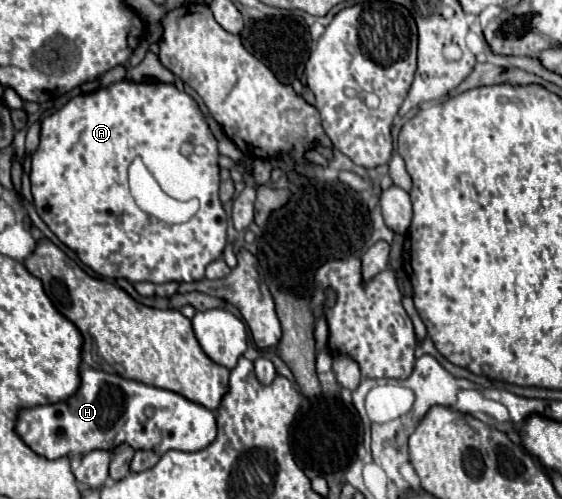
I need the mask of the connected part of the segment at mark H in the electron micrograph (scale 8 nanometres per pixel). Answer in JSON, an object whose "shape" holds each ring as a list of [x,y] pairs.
{"shape":[[[83,369],[81,387],[69,401],[21,411],[17,433],[35,453],[47,459],[65,455],[73,459],[93,449],[115,449],[121,443],[129,443],[135,449],[159,451],[159,455],[169,449],[199,451],[215,439],[217,425],[213,411],[179,393],[105,371]]]}

